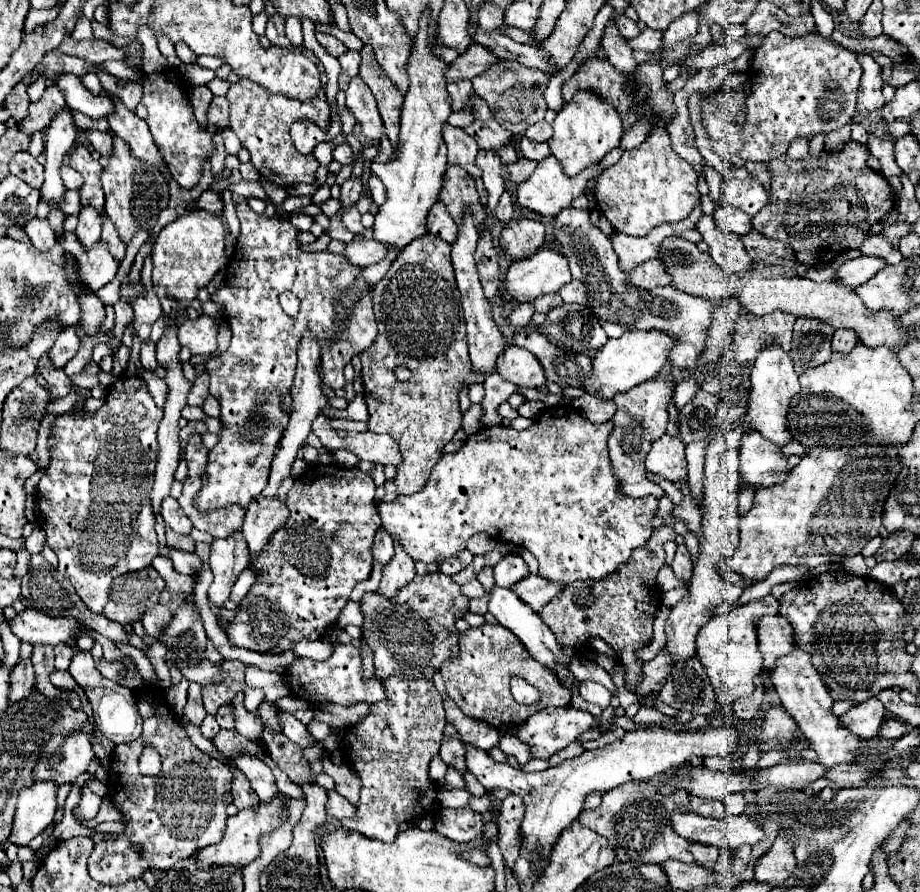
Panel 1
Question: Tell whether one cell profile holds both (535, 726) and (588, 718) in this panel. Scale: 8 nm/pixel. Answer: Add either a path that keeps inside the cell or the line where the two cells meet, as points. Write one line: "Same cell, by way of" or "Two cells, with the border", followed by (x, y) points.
Same cell, by way of (552, 718)

